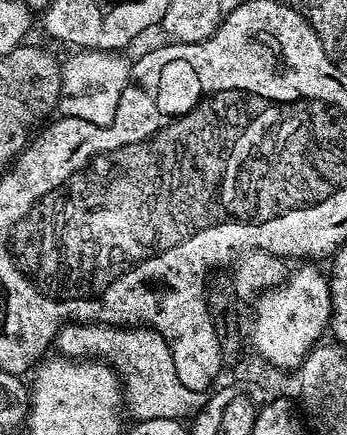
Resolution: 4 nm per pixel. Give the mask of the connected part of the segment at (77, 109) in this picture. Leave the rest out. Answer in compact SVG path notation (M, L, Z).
M85 50L71 52L61 62L61 92L59 93L58 113L64 118L73 118L76 123L93 126L110 126L117 116L117 108L121 100L121 92L125 92L125 84L131 75L131 62L123 59L124 55L109 50Z

